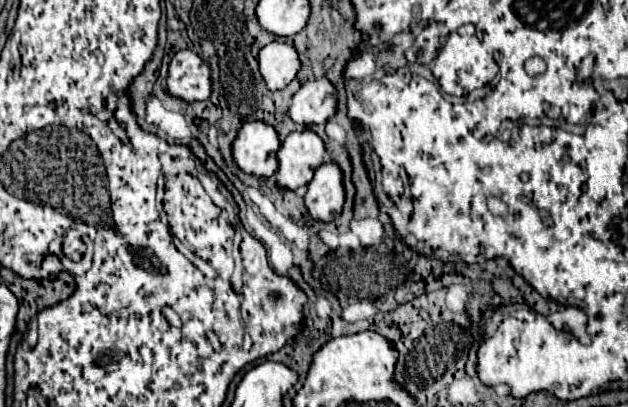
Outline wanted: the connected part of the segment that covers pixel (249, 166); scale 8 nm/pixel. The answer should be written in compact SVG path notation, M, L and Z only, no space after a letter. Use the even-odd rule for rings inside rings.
M261 121L243 123L231 143L235 165L255 177L271 177L277 171L279 135L271 125Z

